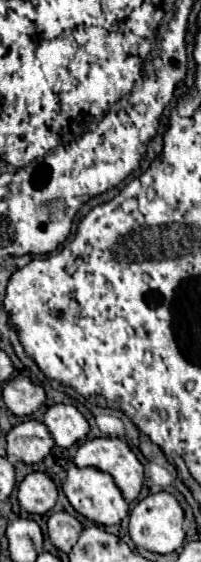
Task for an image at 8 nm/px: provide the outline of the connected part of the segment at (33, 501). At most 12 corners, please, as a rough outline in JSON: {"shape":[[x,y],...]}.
{"shape":[[45,472],[19,484],[19,504],[45,514],[57,502],[57,486]]}

